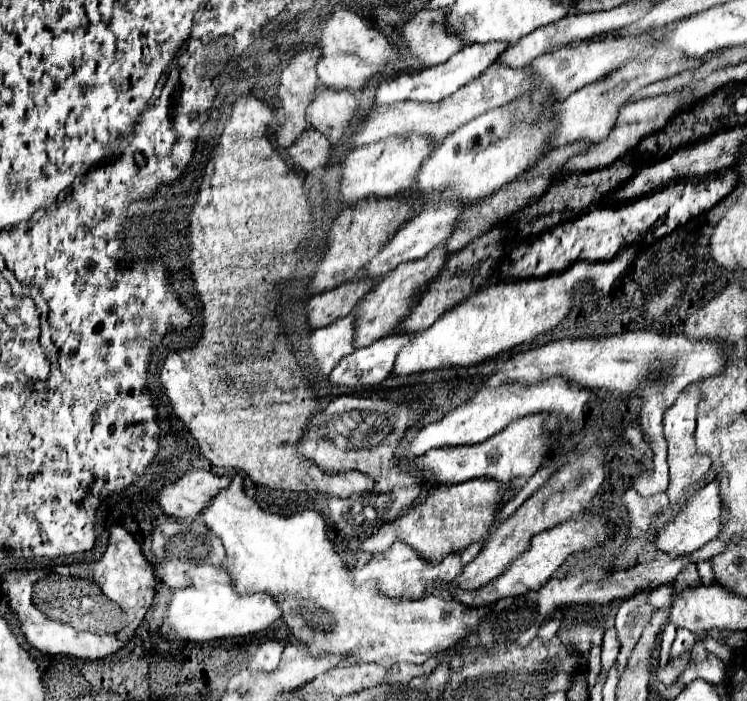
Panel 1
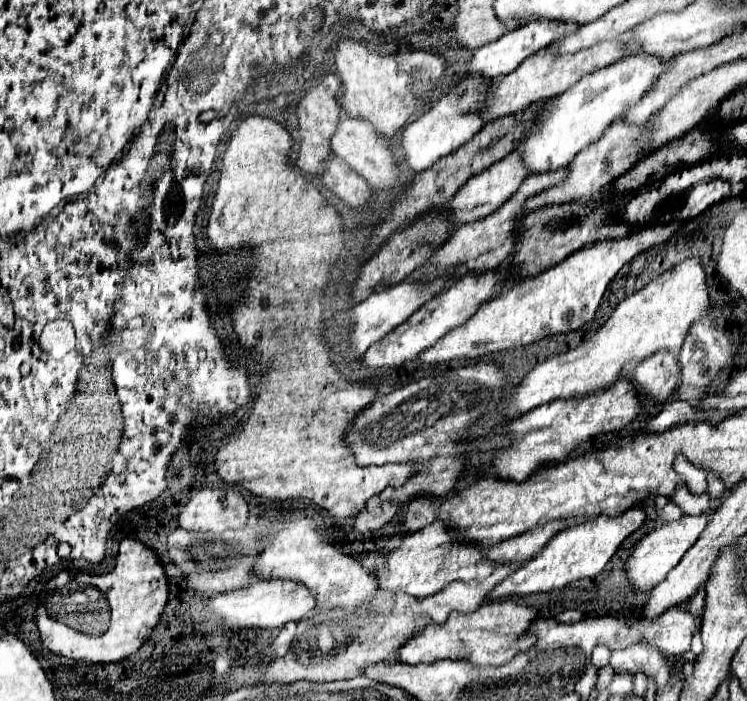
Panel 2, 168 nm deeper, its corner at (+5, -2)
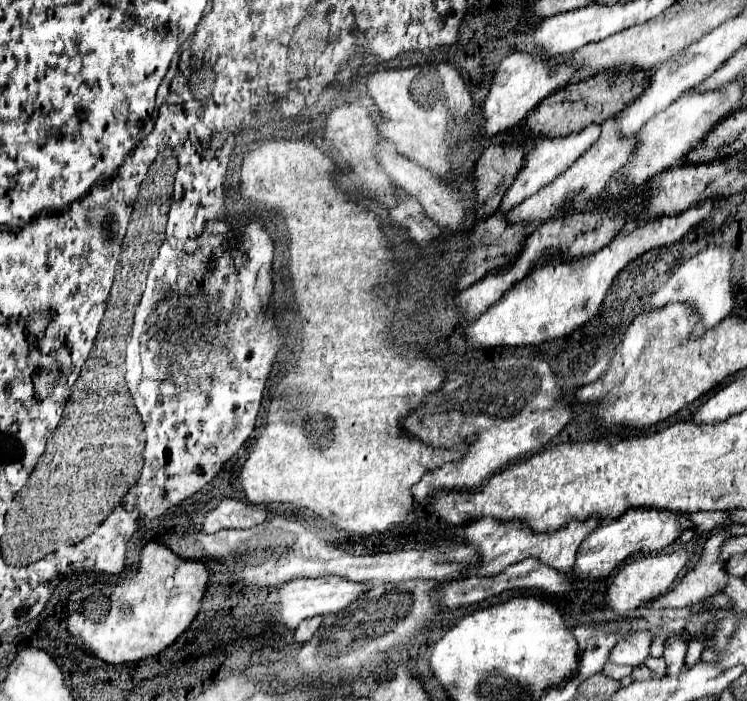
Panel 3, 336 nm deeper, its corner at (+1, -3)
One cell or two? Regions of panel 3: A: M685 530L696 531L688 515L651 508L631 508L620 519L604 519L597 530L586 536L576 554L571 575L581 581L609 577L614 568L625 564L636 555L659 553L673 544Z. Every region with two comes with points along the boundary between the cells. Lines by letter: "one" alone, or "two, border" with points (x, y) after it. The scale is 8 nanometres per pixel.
A: one

